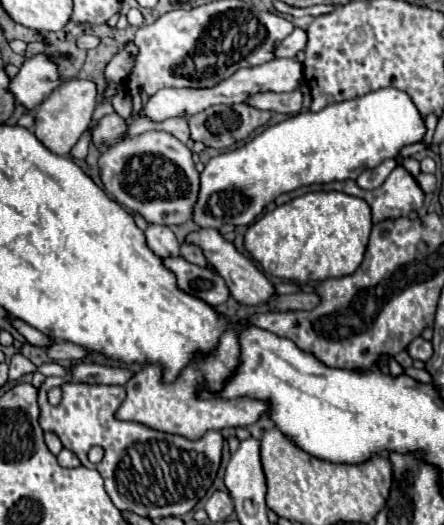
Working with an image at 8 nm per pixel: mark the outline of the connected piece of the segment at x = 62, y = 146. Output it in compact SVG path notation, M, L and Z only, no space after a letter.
M64 79L60 85L36 107L34 115L34 135L56 155L68 155L76 145L80 135L88 129L94 107L96 107L96 83L86 79Z

